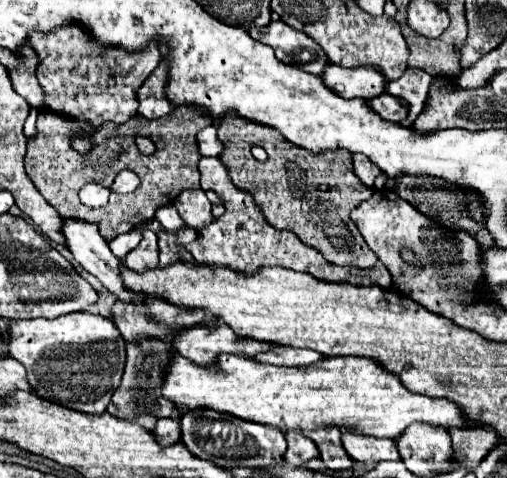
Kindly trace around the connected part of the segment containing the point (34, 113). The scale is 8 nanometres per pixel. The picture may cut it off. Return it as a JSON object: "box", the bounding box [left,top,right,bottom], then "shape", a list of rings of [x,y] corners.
{"box":[24,105,39,139],"shape":[[[30,105],[30,115],[24,124],[24,134],[27,139],[31,139],[36,135],[36,121],[39,114],[39,109]]]}

